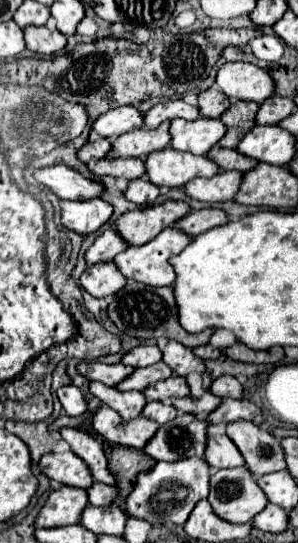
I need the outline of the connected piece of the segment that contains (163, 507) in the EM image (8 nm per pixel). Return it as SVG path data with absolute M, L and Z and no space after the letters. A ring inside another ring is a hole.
M186 458L178 462L158 462L152 470L140 472L136 478L136 486L126 498L126 514L132 518L142 518L150 524L176 524L182 526L196 502L208 496L210 490L210 466L202 458Z

